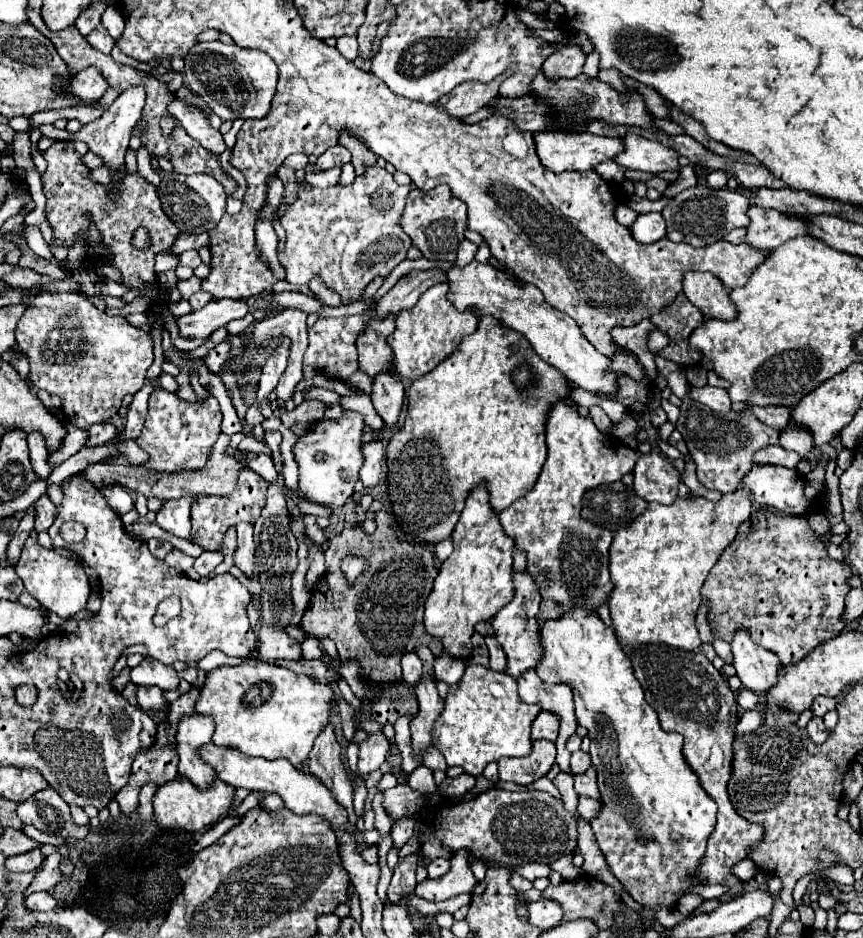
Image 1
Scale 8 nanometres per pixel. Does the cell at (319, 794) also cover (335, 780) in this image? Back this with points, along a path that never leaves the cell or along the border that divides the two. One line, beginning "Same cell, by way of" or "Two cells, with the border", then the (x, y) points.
Two cells, with the border (303, 768), (305, 771), (315, 774), (319, 781), (325, 783), (336, 797), (338, 804), (346, 808), (351, 825), (356, 825)

